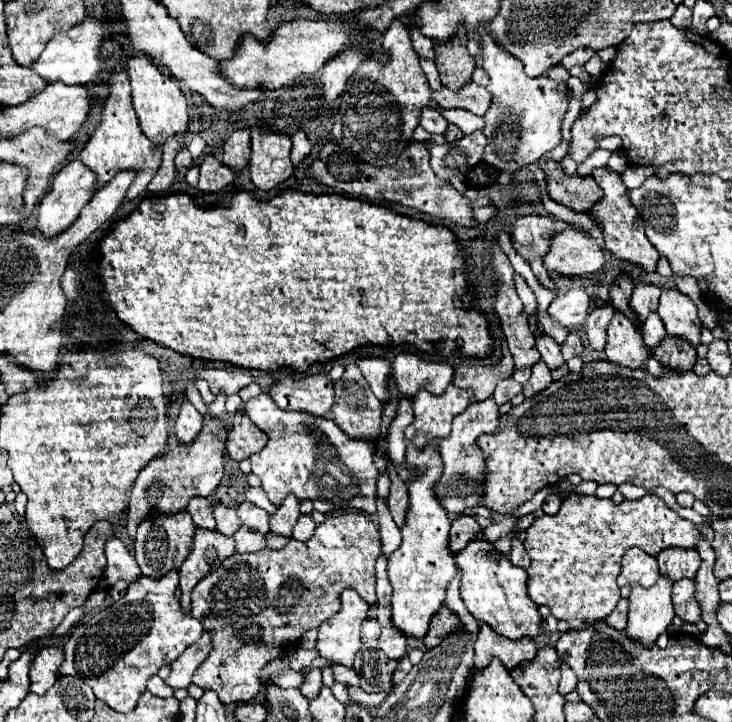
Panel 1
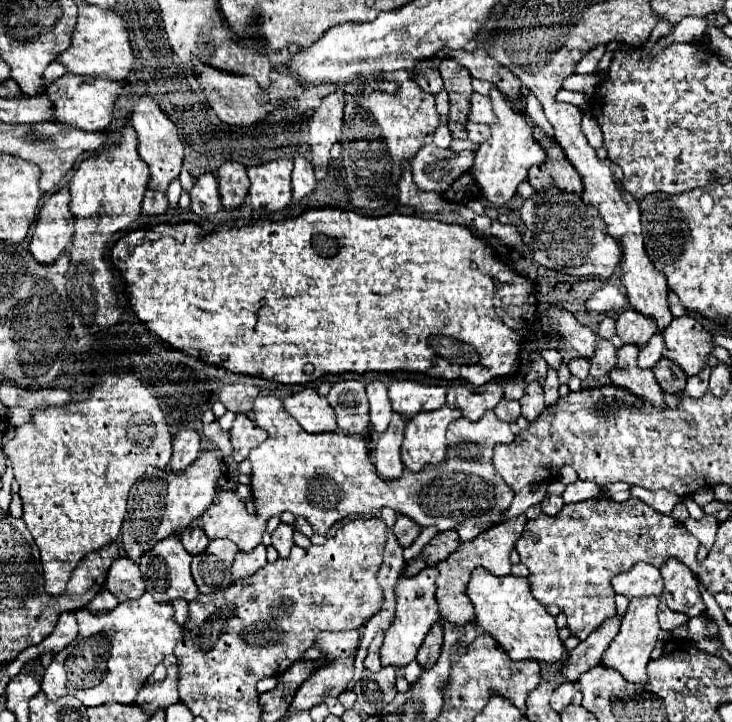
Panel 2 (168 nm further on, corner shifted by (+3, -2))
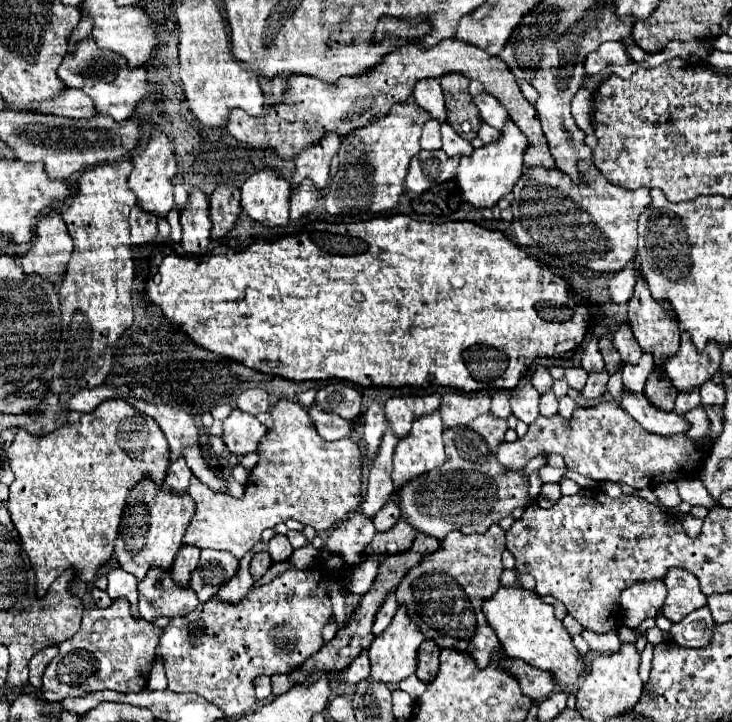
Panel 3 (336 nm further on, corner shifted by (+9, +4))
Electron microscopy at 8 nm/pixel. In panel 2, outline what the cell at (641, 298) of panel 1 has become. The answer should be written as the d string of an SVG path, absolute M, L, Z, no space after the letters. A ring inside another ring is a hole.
M629 308L619 314L617 318L617 336L623 340L623 344L635 344L639 350L647 346L653 330L653 320L645 318L643 314L637 314L637 310Z

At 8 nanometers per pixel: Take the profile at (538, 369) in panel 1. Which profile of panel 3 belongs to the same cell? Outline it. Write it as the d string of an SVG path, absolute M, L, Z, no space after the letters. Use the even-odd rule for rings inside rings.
M531 382L523 384L511 394L511 410L521 420L531 424L539 416L539 392Z

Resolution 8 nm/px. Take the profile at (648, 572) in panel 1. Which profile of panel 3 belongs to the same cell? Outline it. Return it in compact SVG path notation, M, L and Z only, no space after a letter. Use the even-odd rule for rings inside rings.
M643 580L631 584L621 592L621 614L623 624L629 628L639 626L645 618L655 618L663 606L667 588L663 580Z

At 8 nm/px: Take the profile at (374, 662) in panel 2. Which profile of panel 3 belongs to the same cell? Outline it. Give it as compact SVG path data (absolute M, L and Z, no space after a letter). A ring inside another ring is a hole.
M363 650L347 668L347 682L355 684L363 678L369 678L369 656L367 656L367 650Z

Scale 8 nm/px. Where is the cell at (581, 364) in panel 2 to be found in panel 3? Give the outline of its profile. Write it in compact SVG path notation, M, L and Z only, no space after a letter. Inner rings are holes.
M571 366L571 368L565 368L565 378L571 388L581 390L587 382L587 372L581 366Z

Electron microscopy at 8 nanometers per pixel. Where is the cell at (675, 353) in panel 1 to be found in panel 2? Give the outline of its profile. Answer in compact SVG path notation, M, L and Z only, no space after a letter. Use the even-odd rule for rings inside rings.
M661 358L657 362L657 366L653 368L653 374L655 374L663 392L679 394L685 388L685 382L687 382L685 374L681 374L681 368L673 366L673 362L669 362L667 358Z

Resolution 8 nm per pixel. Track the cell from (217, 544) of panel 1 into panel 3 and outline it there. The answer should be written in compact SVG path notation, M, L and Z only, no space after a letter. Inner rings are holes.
M201 550L199 568L191 576L191 588L197 592L197 598L201 602L207 602L219 586L223 586L235 572L237 572L239 560L231 556L231 552L219 552L219 550Z

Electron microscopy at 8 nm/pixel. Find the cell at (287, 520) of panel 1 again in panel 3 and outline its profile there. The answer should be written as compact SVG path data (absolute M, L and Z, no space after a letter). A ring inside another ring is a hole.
M275 534L275 536L271 538L271 542L267 544L267 550L269 550L273 562L283 562L283 560L287 560L287 558L291 556L291 552L293 552L293 548L291 548L291 544L289 544L289 540L287 540L285 534Z

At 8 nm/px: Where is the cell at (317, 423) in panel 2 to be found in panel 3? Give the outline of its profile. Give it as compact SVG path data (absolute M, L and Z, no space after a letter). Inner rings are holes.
M313 402L313 404L307 408L307 414L313 418L315 430L317 430L317 434L319 434L323 440L339 440L339 438L349 436L349 426L351 426L351 422L349 422L349 420L343 420L343 418L331 414L331 412L321 410L317 402Z

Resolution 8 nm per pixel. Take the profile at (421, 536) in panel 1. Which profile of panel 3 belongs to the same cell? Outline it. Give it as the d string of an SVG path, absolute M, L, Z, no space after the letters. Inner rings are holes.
M397 608L397 614L393 616L391 626L375 636L371 648L369 648L369 660L371 660L371 680L379 680L385 684L399 684L403 678L415 672L417 664L417 648L425 640L425 636L415 628L415 620L411 620L407 608Z

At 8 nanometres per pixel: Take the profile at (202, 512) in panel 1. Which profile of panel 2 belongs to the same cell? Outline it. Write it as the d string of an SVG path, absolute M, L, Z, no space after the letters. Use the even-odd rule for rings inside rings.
M191 526L189 530L185 530L185 534L181 534L181 544L191 556L195 556L195 554L205 552L209 540L205 538L205 534L201 534L199 526Z

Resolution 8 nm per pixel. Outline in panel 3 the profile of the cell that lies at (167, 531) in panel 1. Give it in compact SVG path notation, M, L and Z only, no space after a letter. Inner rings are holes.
M151 568L145 580L139 582L139 614L145 620L185 616L193 612L197 604L199 600L191 586L179 588L171 580L171 572L161 572L161 568Z

